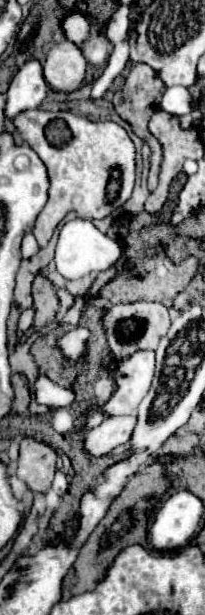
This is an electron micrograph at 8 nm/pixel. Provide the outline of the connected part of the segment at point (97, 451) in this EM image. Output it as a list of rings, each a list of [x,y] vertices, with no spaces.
[[[135,415],[109,417],[101,425],[85,433],[83,447],[91,457],[103,457],[111,449],[125,445],[131,439],[133,427],[135,427]]]

